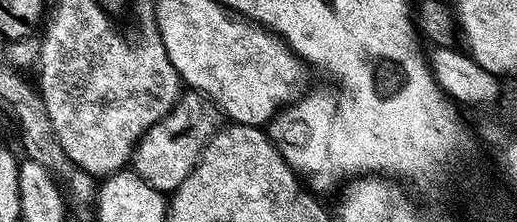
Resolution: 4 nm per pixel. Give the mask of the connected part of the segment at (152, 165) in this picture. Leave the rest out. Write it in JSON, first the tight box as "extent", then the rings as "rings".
{"extent":[133,92,217,192],"rings":[[[187,92],[180,97],[175,106],[153,128],[143,134],[143,139],[135,145],[133,169],[153,188],[164,192],[174,192],[176,188],[193,172],[199,163],[205,144],[217,129],[215,123],[217,110],[204,96],[196,92]]]}

